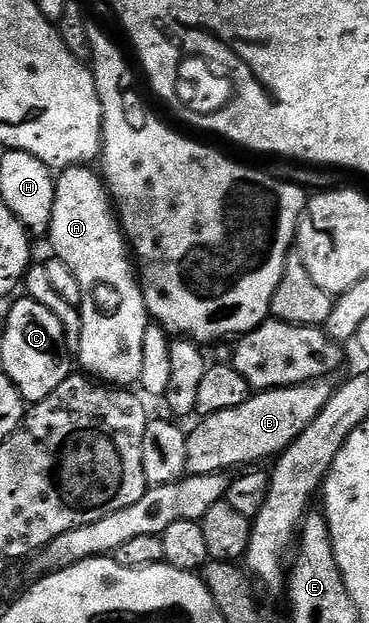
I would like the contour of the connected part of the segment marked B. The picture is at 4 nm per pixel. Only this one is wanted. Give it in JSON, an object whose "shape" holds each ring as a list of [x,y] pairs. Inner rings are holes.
{"shape":[[[329,378],[314,379],[311,383],[301,383],[299,387],[274,387],[270,391],[251,394],[244,405],[236,409],[224,409],[224,413],[207,415],[186,437],[186,469],[192,475],[220,475],[235,469],[246,469],[258,465],[261,459],[273,460],[312,421],[316,413],[328,405],[335,384]],[[233,467],[238,467],[234,468]]]}

